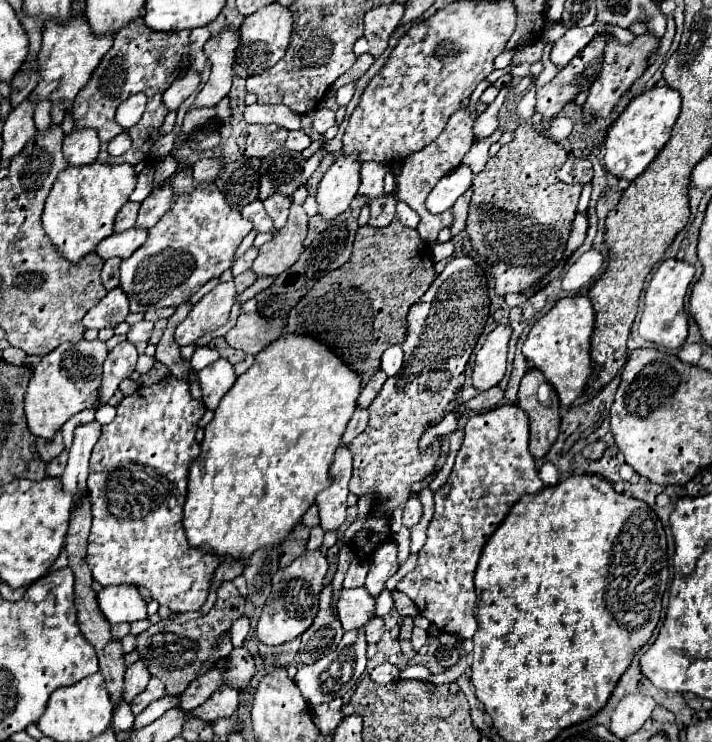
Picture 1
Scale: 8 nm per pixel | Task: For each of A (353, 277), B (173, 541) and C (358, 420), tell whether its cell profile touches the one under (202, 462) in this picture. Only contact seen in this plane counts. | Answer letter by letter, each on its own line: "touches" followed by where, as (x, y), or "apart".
A: touches (327, 347)
B: touches (183, 512)
C: touches (346, 425)

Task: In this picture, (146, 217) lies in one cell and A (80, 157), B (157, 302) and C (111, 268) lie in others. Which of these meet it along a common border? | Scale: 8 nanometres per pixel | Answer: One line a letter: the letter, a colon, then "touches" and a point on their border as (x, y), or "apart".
A: apart
B: touches (170, 205)
C: apart

